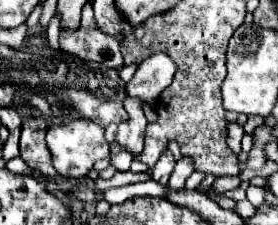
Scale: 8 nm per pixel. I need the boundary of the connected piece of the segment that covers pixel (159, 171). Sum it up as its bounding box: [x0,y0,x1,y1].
[151,150,175,184]

